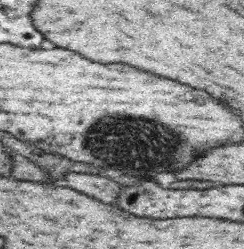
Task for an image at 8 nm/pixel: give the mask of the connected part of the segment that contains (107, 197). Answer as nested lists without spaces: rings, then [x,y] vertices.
[[[73,172],[67,173],[67,187],[81,191],[93,199],[99,199],[103,203],[113,203],[117,195],[121,193],[121,185],[111,178],[97,177],[97,175],[87,175],[87,173]]]

